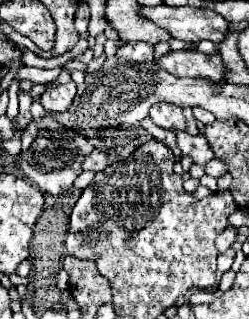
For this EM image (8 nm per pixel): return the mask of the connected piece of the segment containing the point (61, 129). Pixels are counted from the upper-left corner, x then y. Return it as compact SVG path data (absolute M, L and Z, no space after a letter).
M51 114L31 122L27 126L27 130L23 132L23 152L19 154L19 170L23 172L23 176L27 180L31 180L33 184L39 186L39 190L51 194L51 196L59 196L65 194L75 178L83 172L83 160L91 154L93 146L89 144L89 140L71 130L65 128L57 118L53 118Z

